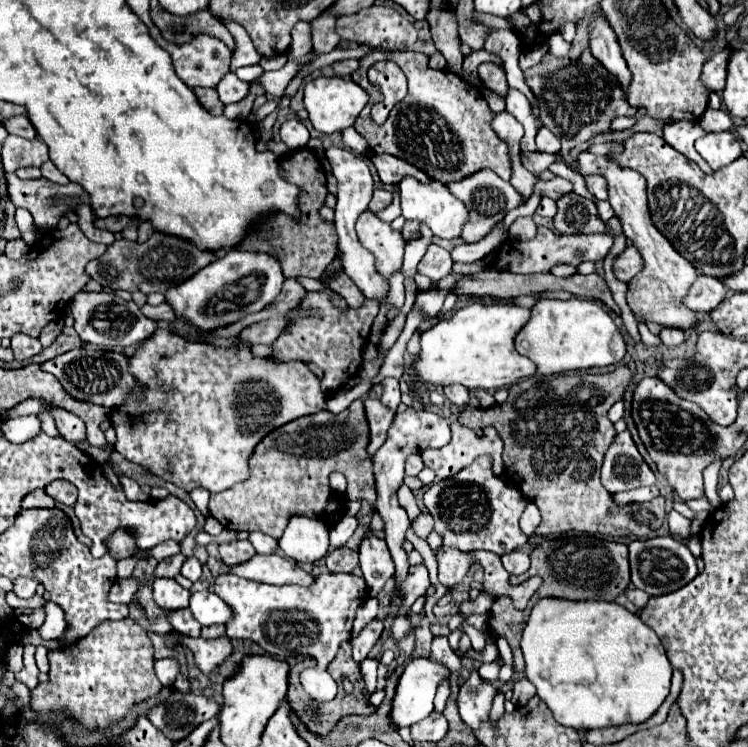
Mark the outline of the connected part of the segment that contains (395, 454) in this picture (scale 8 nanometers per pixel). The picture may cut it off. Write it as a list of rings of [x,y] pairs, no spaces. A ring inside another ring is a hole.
[[[406,409],[404,413],[398,413],[394,417],[394,423],[388,431],[388,439],[386,443],[376,451],[374,455],[374,477],[376,477],[376,511],[380,513],[382,521],[386,523],[386,543],[388,549],[392,553],[392,559],[396,563],[396,583],[400,583],[402,579],[406,579],[408,575],[408,561],[406,561],[406,551],[402,549],[402,543],[406,541],[406,531],[410,527],[408,515],[406,511],[400,507],[396,491],[402,487],[404,481],[404,461],[408,455],[412,453],[422,453],[424,449],[440,449],[450,441],[450,423],[444,417],[438,417],[436,413],[430,411],[416,411],[416,409]]]

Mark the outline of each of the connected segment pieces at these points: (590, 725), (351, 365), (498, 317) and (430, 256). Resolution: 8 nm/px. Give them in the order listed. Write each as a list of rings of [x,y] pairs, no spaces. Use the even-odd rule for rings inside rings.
[[[540,599],[530,613],[520,645],[526,659],[526,677],[536,687],[538,697],[550,707],[558,723],[576,731],[644,723],[670,693],[672,667],[658,635],[638,615],[614,601],[568,603],[566,599]]]
[[[308,293],[302,303],[292,311],[296,315],[294,323],[284,331],[278,341],[274,341],[274,359],[278,361],[302,361],[314,363],[324,371],[322,391],[326,395],[334,393],[350,377],[358,375],[362,365],[362,349],[368,341],[370,327],[378,315],[378,303],[366,299],[360,309],[348,309],[346,313],[338,311],[326,293]]]
[[[468,305],[450,319],[436,323],[422,333],[422,351],[414,365],[414,373],[436,387],[460,383],[474,389],[496,391],[510,387],[524,377],[536,375],[536,365],[514,349],[516,333],[528,323],[530,309],[516,305]]]
[[[430,245],[422,261],[418,263],[418,273],[428,275],[434,283],[450,273],[450,253],[438,245]]]

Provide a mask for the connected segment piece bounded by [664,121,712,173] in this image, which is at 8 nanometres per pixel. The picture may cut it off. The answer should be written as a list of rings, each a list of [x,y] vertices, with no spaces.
[[[674,121],[664,125],[664,141],[682,155],[686,155],[688,159],[692,159],[704,173],[712,173],[712,167],[694,149],[694,141],[704,135],[706,131],[694,121]]]

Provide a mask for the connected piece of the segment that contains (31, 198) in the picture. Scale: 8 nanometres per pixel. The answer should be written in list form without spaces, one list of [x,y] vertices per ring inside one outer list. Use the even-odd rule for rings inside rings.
[[[6,173],[8,197],[16,207],[32,213],[40,229],[54,229],[62,213],[74,211],[74,203],[88,203],[86,191],[80,185],[54,185],[48,179],[22,181],[16,173]]]

